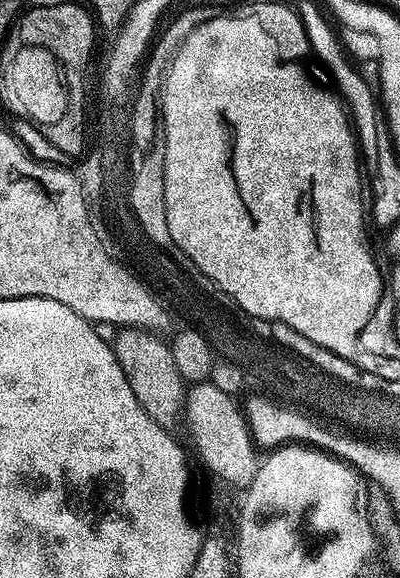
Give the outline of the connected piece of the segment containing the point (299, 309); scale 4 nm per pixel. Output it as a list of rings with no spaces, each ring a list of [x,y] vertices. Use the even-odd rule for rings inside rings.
[[[215,16],[209,20],[211,28],[197,30],[197,34],[193,34],[173,55],[163,78],[165,86],[163,82],[163,89],[159,94],[161,116],[165,124],[163,157],[166,222],[171,240],[194,262],[200,272],[210,278],[222,295],[226,294],[239,309],[246,310],[244,313],[248,317],[282,322],[295,332],[307,336],[307,340],[311,340],[316,346],[327,348],[332,354],[346,356],[355,352],[357,343],[361,341],[363,324],[371,320],[383,293],[381,270],[365,239],[367,206],[366,203],[361,203],[363,170],[359,165],[359,143],[350,115],[340,97],[329,98],[329,94],[321,94],[317,86],[309,86],[301,70],[293,70],[293,66],[277,66],[277,54],[272,51],[272,36],[262,36],[261,28],[255,28],[253,22],[247,20],[245,30],[245,20],[240,22],[239,19],[231,19],[229,30],[217,30]]]

